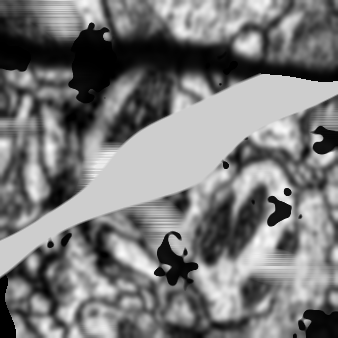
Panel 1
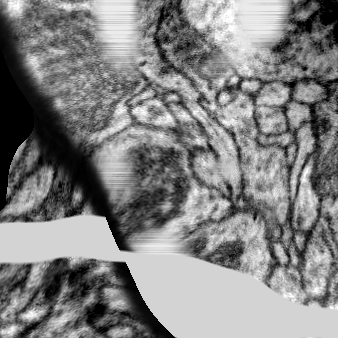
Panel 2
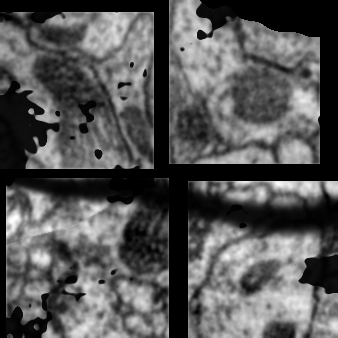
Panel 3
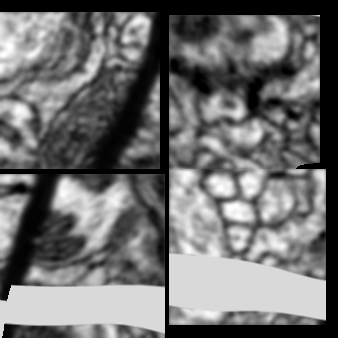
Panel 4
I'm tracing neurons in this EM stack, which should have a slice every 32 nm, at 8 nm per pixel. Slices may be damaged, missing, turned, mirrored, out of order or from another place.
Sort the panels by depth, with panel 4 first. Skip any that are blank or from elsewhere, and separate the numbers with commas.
4, 1, 2, 3

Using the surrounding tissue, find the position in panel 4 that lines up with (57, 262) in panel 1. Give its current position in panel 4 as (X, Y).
(289, 106)

